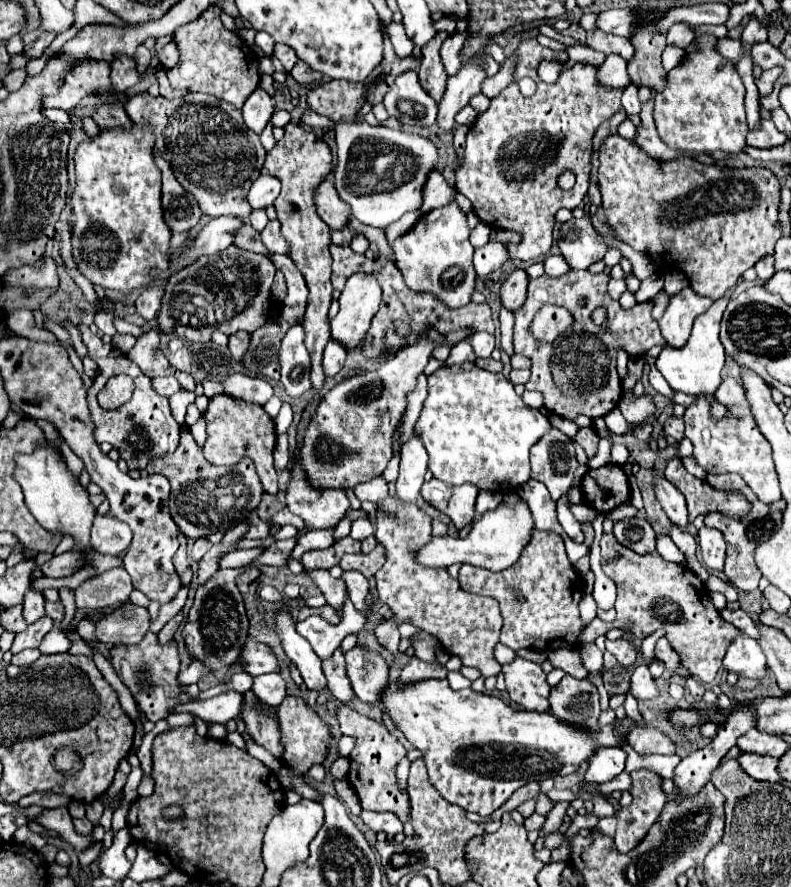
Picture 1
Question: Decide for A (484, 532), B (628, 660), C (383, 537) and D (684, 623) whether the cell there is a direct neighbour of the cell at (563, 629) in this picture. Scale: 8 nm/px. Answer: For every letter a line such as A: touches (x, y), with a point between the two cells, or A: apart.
A: touches (504, 569)
B: apart
C: touches (486, 596)
D: touches (581, 635)

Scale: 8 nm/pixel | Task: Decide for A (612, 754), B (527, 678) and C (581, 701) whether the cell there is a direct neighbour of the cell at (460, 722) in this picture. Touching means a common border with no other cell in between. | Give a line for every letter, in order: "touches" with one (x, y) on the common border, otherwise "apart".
A: touches (600, 746)
B: touches (525, 709)
C: touches (570, 723)

